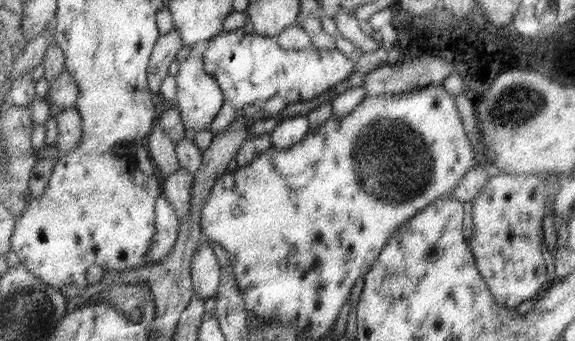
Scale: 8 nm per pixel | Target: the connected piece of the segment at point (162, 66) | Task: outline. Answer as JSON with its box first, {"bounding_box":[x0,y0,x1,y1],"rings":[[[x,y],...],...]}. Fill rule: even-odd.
{"bounding_box":[149,29,185,94],"rings":[[[179,29],[162,35],[157,41],[153,56],[151,56],[149,74],[150,89],[153,94],[161,92],[161,85],[163,85],[165,77],[169,76],[169,66],[177,58],[177,54],[183,46],[185,43],[183,43]]]}

